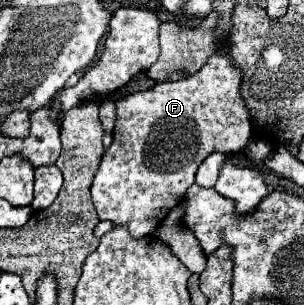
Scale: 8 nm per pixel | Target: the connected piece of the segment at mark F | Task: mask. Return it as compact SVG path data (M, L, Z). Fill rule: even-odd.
M223 50L213 54L209 62L189 78L163 82L153 86L151 90L135 92L119 100L113 144L105 152L91 186L93 206L99 220L111 220L117 222L117 226L125 226L133 238L153 234L165 220L167 212L181 204L187 188L195 182L195 172L199 164L211 152L241 152L249 142L251 122L247 108L239 96L239 82L241 70L231 64L229 54Z

